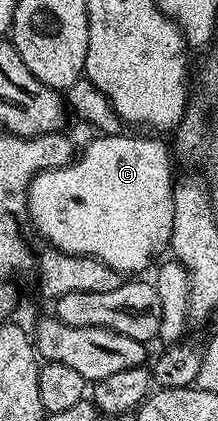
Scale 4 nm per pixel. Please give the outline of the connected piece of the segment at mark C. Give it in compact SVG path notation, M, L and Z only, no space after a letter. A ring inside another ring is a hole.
M127 132L96 136L85 150L83 147L79 151L75 160L32 179L26 214L32 217L37 232L48 241L45 243L49 247L63 254L96 258L124 276L135 275L132 274L135 270L144 270L148 265L151 267L161 257L159 254L169 249L174 232L173 155L169 143L167 146L156 139L159 137L148 137L152 138L131 138Z

